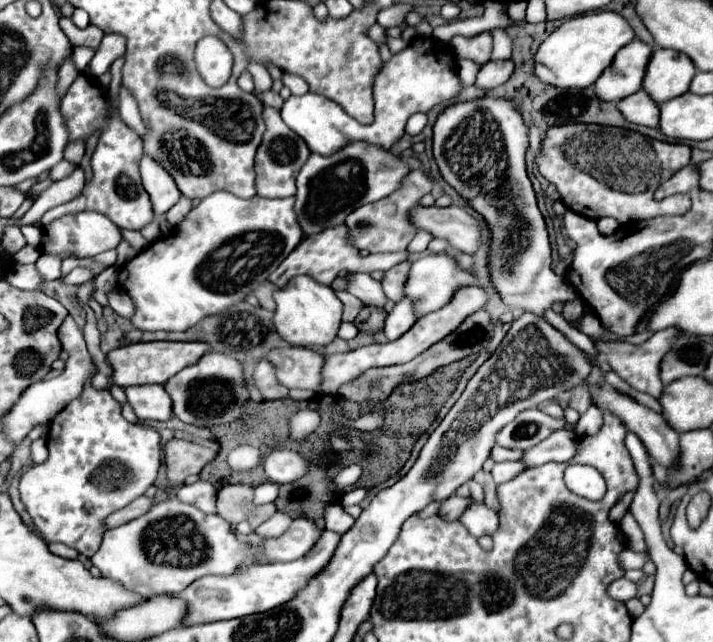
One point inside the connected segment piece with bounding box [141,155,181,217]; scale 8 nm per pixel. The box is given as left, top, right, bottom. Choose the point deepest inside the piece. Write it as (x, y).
(159, 184)

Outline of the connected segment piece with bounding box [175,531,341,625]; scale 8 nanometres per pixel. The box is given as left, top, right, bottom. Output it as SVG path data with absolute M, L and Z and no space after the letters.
M325 531L319 539L319 545L307 553L307 557L301 557L297 561L289 563L265 563L265 565L253 565L247 569L247 573L233 573L227 577L219 575L207 575L197 581L193 581L185 591L177 593L175 597L183 597L191 605L191 617L187 617L185 625L195 623L211 623L211 621L223 621L223 619L235 619L255 613L265 613L269 609L275 609L279 605L289 603L297 591L301 591L311 577L319 575L325 565L331 561L341 535L333 531Z

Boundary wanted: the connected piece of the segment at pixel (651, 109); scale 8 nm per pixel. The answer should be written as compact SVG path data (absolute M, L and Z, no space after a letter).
M637 91L631 97L619 101L617 105L619 109L623 109L627 121L635 125L645 125L645 127L659 125L659 103L655 103L645 91Z

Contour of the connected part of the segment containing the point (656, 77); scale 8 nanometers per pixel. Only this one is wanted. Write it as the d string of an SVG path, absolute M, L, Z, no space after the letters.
M657 49L647 65L647 77L643 79L643 89L655 97L655 101L665 103L689 91L695 77L693 61L679 51Z

